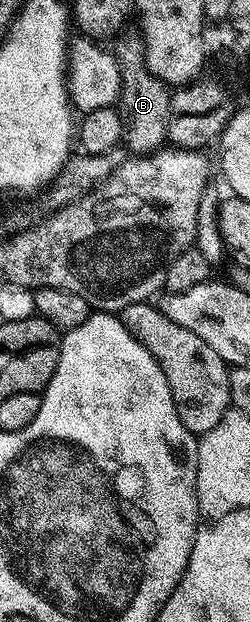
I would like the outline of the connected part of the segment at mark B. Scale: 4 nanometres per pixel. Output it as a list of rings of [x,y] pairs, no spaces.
[[[142,58],[119,59],[121,83],[117,110],[123,126],[122,146],[128,147],[132,156],[153,155],[164,146],[167,138],[167,121],[169,119],[169,105],[171,104],[172,88],[160,81],[147,68]]]

